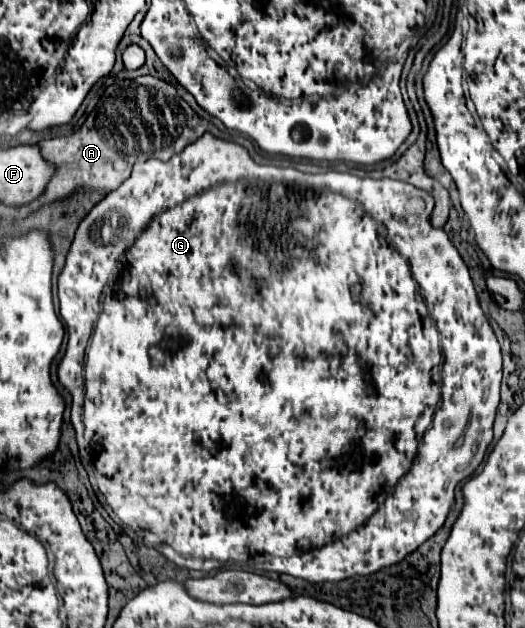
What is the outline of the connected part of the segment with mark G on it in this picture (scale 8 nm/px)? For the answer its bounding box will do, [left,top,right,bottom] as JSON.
[57,133,501,583]

